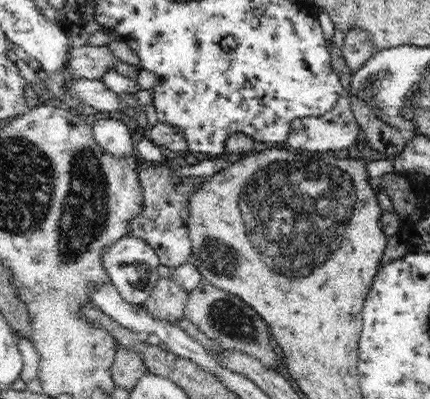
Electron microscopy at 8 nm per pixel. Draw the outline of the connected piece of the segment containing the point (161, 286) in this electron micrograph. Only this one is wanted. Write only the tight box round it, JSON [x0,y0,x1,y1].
[142,275,188,325]

